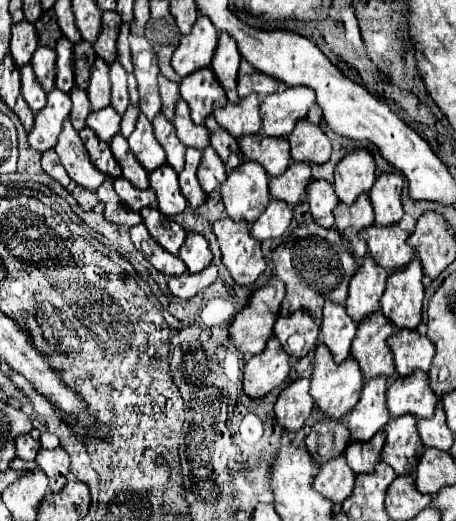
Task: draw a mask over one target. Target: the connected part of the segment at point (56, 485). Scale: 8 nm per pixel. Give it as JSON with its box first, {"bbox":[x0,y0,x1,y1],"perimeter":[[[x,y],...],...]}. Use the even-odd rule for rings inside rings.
{"bbox":[35,447,71,493],"perimeter":[[[57,447],[57,449],[39,449],[35,461],[47,473],[49,489],[53,493],[59,493],[63,489],[65,481],[67,481],[65,477],[69,473],[69,465],[71,465],[69,453],[63,447]]]}

